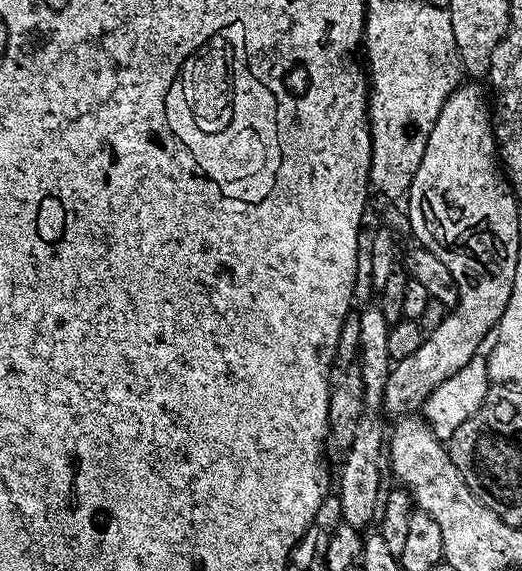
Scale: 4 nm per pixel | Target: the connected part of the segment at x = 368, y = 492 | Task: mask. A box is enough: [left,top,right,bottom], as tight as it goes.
[341,305,390,528]

